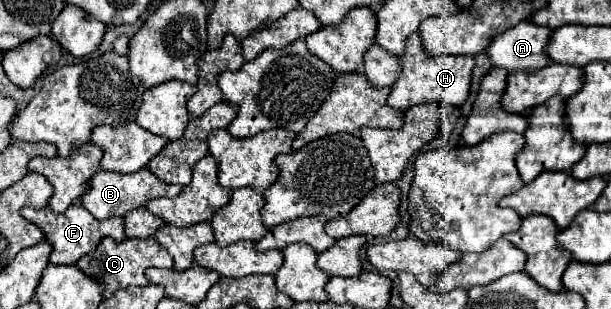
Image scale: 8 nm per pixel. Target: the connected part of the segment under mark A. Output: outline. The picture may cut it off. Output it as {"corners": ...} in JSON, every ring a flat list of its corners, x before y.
{"corners":[[525,19,517,27,497,35,487,49,487,55,495,67,507,71,541,69,549,65,549,59,545,59,545,43,551,35,553,31,547,27,537,27,537,23]]}

